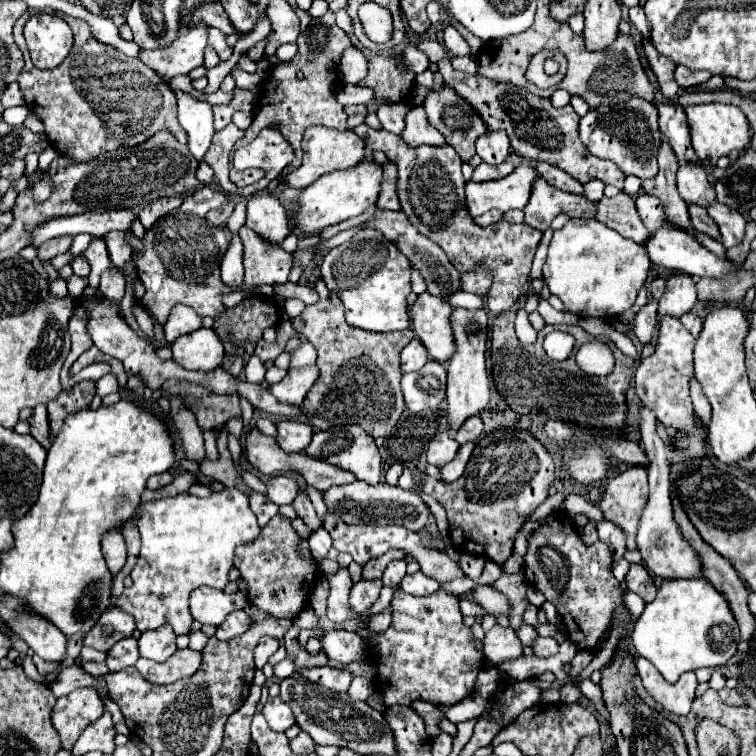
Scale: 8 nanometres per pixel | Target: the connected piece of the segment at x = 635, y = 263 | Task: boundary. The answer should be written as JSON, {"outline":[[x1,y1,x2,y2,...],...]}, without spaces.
{"outline":[[570,219,560,231,554,231,544,263,544,279,550,293,560,297,568,311,578,317,612,321,634,307,636,293,646,281,648,269,650,261,642,245,596,219]]}

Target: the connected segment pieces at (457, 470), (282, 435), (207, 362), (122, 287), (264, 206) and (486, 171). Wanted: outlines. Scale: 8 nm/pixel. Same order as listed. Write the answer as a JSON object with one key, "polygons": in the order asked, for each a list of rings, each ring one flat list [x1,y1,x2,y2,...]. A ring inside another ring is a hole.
{"polygons":[[[468,441,468,443,460,445,456,457,448,465,442,467,442,481,452,483,452,481,456,481,464,473,464,467,466,467,472,451,474,451,474,445,476,445,476,441]],[[278,421,276,429,278,429,276,441,286,453,302,451,304,447,310,445,312,435,314,435,312,427,302,421]],[[200,327,172,343,174,359,192,371,210,371,224,361,224,345,214,329]],[[114,271,102,273,100,293,104,297,108,297,110,301,120,301,124,297,124,291,126,291,126,281,124,281,122,273,114,273]],[[254,193,247,202,245,225,256,229,268,242,281,245,290,234,286,223,286,211,274,195]],[[506,161,506,163,502,163,502,165,496,165,496,167,492,167,492,165,486,165,486,163,480,163,476,169,474,169,474,173,472,173,472,181,492,181,492,179,502,179,502,177,506,177,508,173,512,173,512,169,514,169,514,165,510,163,510,161]]]}

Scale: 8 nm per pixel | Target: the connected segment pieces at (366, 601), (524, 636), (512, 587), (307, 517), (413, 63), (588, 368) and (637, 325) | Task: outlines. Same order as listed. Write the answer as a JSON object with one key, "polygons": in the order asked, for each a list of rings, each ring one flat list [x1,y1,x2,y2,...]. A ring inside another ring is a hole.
{"polygons":[[[370,579,370,581,358,581,354,587,352,587,352,593,350,593,350,607,358,613,364,613,368,611,378,595,380,595,380,589,382,589,382,581,380,579]],[[524,623,516,633,518,633,518,637,520,637,522,645,528,645,528,647,530,647,530,645,534,645,534,641,540,637,540,635,538,635,538,631,536,631,536,627,526,625,526,623]],[[503,572,496,582,492,585,498,591,502,591,508,599,510,599,510,627,518,629,524,621,522,621,522,613,528,605,526,592,528,589,525,576,523,574,506,574],[524,578,524,581,523,581]],[[298,491,296,499,292,501,292,507,294,507,296,513,304,519,304,523,310,527,310,531,314,531,314,529,318,529,318,527,322,525,320,519,316,517,316,511,314,511,314,507,312,507,312,503,310,503,310,499,306,497,304,491]],[[406,45,402,55,406,57,406,65,414,71,414,73,422,73,428,69,428,57,416,47,416,45]],[[594,339,578,349,576,363,590,375,609,375,614,368,615,358,605,342]],[[650,297,648,303,638,311,638,315,632,323,632,331,636,333,640,343,648,343,652,337,652,329,656,323,656,309,658,309,658,301]]]}

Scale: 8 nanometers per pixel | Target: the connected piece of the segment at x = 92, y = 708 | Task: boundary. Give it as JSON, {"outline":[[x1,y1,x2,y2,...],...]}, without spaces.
{"outline":[[80,687,56,701,52,723,62,739,62,749,70,751,78,735,104,713,104,703,94,687]]}

